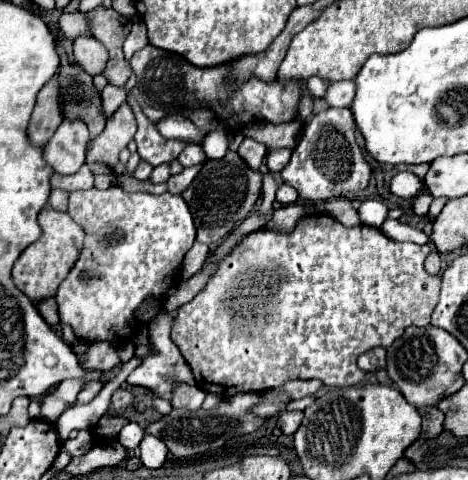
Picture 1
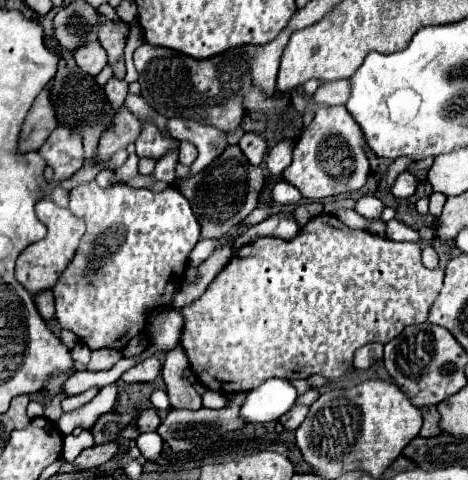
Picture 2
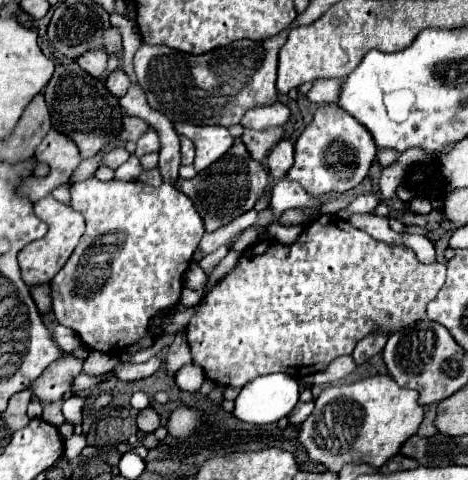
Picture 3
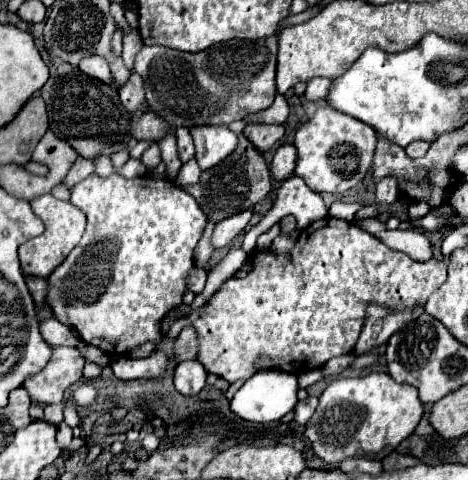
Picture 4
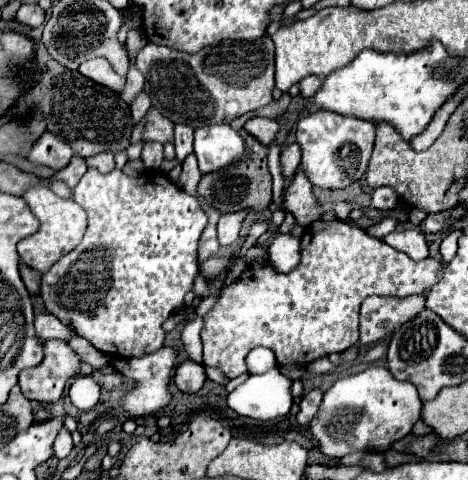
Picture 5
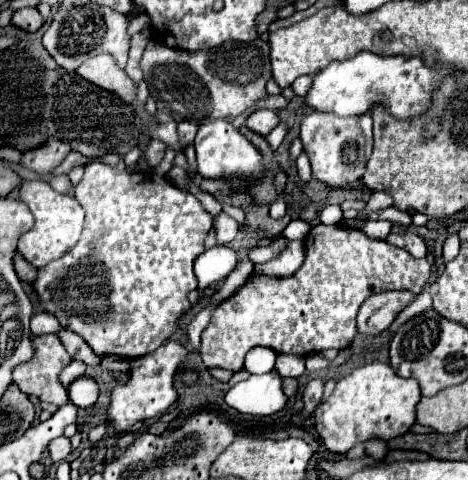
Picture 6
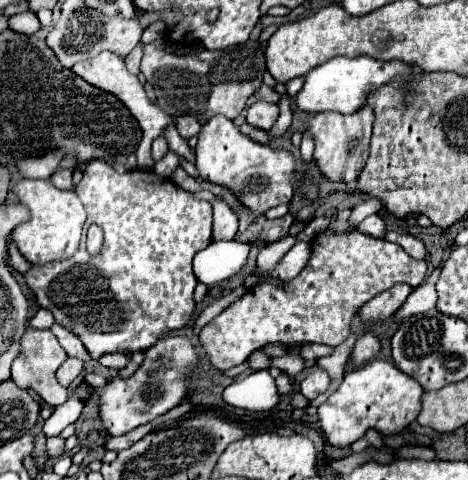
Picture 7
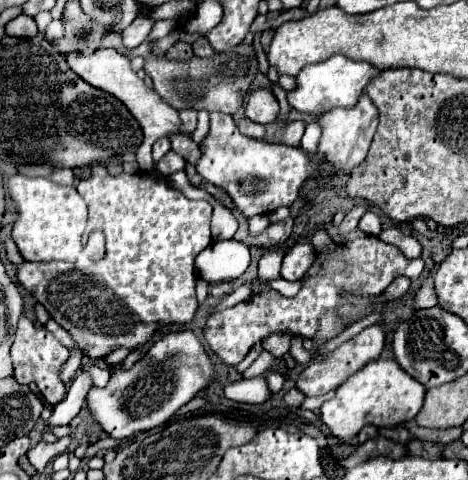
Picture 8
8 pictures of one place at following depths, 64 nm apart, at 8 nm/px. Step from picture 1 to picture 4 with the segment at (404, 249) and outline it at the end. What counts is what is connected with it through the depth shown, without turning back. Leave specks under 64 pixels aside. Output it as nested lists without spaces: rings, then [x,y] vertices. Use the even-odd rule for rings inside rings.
[[[322,218],[322,220],[316,220],[312,222],[308,228],[304,228],[300,232],[300,238],[296,242],[296,248],[292,250],[290,258],[284,258],[284,256],[276,256],[272,254],[270,250],[254,250],[252,254],[248,254],[248,260],[246,264],[230,278],[222,284],[222,288],[210,298],[210,302],[202,308],[202,314],[200,318],[194,322],[194,328],[198,332],[198,360],[200,364],[212,372],[212,374],[218,374],[222,376],[224,380],[228,382],[236,382],[236,380],[248,380],[254,372],[258,372],[260,368],[254,366],[254,358],[260,356],[260,354],[266,354],[270,358],[270,364],[272,366],[264,366],[264,368],[276,368],[276,370],[284,370],[284,372],[290,372],[290,374],[302,374],[302,372],[308,372],[308,370],[314,370],[314,368],[322,368],[322,364],[326,364],[330,358],[334,356],[342,356],[342,354],[350,354],[354,350],[354,344],[360,336],[360,330],[362,330],[362,322],[364,322],[364,308],[368,302],[378,302],[382,306],[388,306],[388,308],[394,308],[394,310],[400,310],[400,308],[408,308],[408,306],[414,306],[414,304],[424,304],[428,300],[428,296],[440,286],[444,284],[446,280],[446,264],[440,262],[440,260],[428,260],[428,262],[416,262],[412,260],[410,256],[406,256],[404,252],[398,252],[398,250],[392,250],[388,246],[384,246],[376,236],[368,234],[366,230],[362,230],[360,226],[352,224],[352,222],[346,222],[346,220],[338,220],[338,218]]]

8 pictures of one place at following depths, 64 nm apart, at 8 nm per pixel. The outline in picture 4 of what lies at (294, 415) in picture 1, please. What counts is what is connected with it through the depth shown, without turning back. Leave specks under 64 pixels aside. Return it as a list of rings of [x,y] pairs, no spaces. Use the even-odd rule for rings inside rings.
[[[306,398],[306,400],[298,402],[294,408],[294,412],[296,412],[294,420],[298,424],[306,424],[312,418],[312,414],[316,412],[316,406],[318,406],[318,398]]]

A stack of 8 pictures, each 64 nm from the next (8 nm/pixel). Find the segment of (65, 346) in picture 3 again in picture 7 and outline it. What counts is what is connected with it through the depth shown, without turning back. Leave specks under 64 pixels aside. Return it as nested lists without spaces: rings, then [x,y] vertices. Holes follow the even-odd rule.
[[[40,308],[40,310],[36,312],[36,316],[30,320],[30,324],[36,326],[36,328],[50,328],[50,326],[54,324],[54,316],[52,316],[48,310]]]

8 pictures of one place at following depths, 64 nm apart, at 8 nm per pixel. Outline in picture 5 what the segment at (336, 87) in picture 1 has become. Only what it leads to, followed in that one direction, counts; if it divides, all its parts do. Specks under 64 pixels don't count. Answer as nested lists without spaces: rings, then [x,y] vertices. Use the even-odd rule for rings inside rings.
[[[306,76],[306,78],[302,78],[302,80],[298,82],[298,86],[300,86],[300,94],[302,94],[304,98],[310,98],[310,96],[318,90],[320,78],[318,78],[318,76]]]

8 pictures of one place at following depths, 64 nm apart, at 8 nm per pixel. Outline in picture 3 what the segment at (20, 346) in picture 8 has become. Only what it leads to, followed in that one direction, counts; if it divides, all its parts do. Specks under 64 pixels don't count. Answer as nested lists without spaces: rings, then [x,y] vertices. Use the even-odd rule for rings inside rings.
[[[74,354],[60,356],[54,360],[42,376],[38,376],[32,384],[30,390],[40,402],[60,402],[64,398],[64,392],[68,392],[74,384],[74,378],[82,372],[82,360],[76,358]]]

